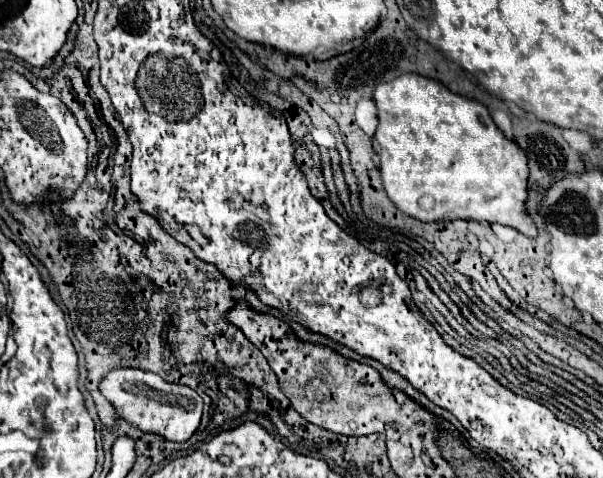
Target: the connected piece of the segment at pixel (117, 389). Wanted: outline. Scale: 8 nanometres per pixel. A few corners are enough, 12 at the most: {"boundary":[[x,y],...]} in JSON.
{"boundary":[[115,369],[99,385],[117,415],[187,441],[203,399],[141,369]]}

